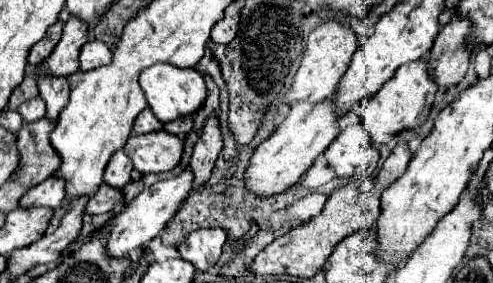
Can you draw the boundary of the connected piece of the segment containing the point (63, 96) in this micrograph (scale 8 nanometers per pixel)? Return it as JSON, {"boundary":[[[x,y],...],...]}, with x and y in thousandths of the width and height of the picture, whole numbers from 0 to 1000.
{"boundary":[[[77,276],[77,311],[81,311],[81,346],[93,360],[93,417],[114,424],[122,389],[138,360],[138,290],[134,276]]]}

